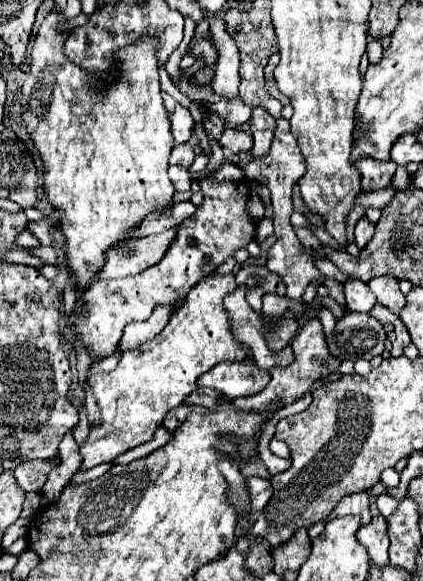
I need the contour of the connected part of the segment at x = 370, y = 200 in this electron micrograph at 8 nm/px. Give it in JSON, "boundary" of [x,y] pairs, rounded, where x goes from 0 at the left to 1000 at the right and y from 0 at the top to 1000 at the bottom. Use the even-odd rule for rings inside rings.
{"boundary":[[[924,318],[910,322],[910,325],[896,325],[896,329],[877,329],[877,332],[849,332],[844,353],[858,353],[858,356],[896,356],[896,360],[905,360],[905,356],[924,346],[929,332],[934,332],[934,325],[929,325]]]}

